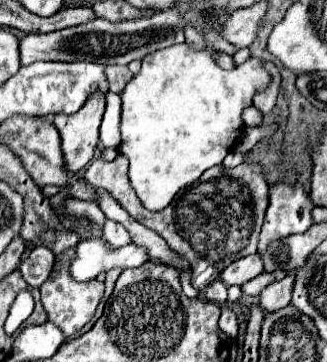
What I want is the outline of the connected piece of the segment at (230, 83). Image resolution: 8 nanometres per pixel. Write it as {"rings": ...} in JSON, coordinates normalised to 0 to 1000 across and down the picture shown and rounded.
{"rings":[[[572,116],[480,138],[437,160],[425,204],[413,204],[370,254],[376,315],[364,420],[394,436],[401,514],[450,580],[498,580],[554,519],[602,503],[627,470],[682,448],[743,365],[743,298],[768,287],[786,254],[804,254],[829,232],[829,204],[798,160],[761,160],[749,177],[694,199],[651,171],[651,149],[651,133],[596,138]]]}

